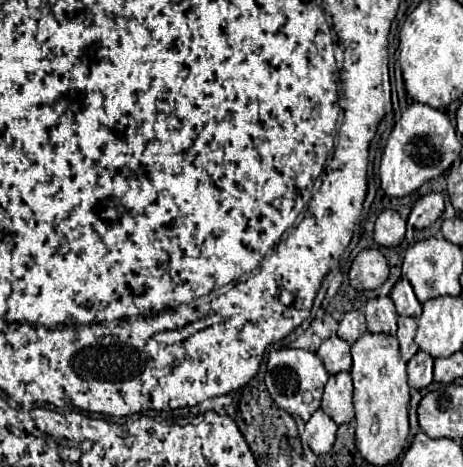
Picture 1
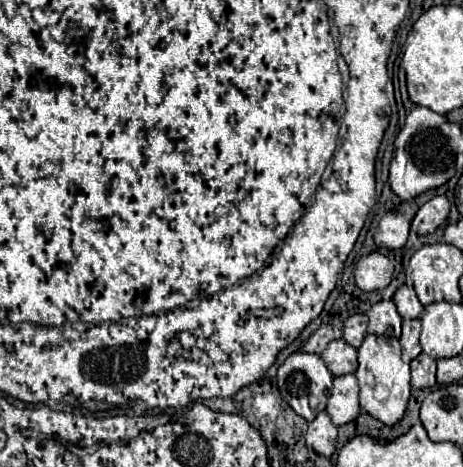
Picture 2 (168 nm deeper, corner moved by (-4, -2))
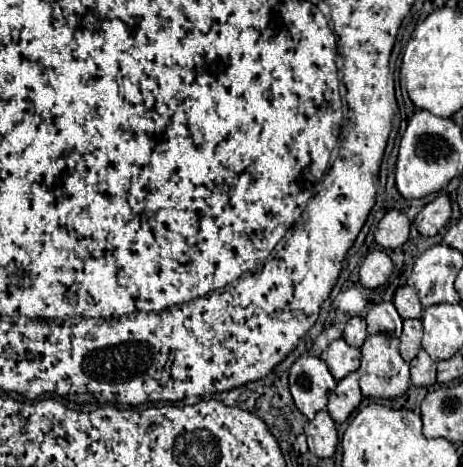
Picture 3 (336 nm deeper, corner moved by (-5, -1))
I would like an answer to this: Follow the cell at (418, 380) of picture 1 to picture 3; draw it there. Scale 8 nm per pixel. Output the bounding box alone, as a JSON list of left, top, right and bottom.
[411,350,437,386]

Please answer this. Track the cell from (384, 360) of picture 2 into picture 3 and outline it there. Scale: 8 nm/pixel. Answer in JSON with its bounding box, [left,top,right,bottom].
[361,334,409,398]

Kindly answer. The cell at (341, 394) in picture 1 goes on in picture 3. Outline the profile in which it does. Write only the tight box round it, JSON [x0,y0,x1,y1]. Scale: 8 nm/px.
[327,372,361,424]

